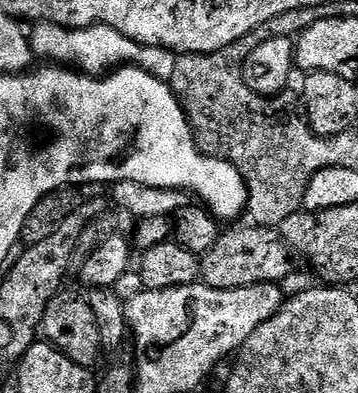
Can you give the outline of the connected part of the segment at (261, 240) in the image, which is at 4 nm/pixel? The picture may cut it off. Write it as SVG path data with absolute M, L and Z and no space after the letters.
M250 226L224 231L204 256L198 257L198 279L210 288L233 290L254 284L279 284L291 272L293 253L274 228Z

